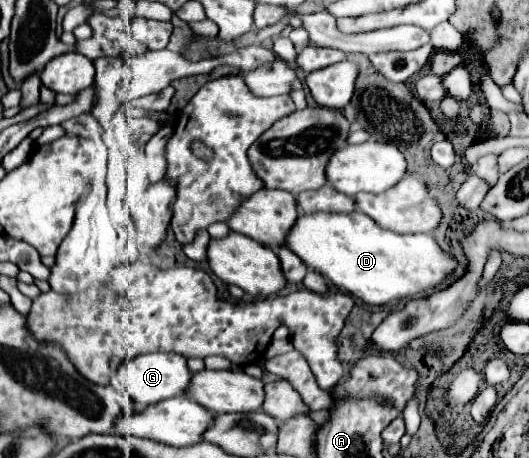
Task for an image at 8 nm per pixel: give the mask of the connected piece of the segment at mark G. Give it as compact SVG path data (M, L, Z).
M154 352L154 354L142 354L132 360L126 360L118 370L118 380L126 388L128 396L136 402L136 406L146 408L156 402L184 394L192 382L192 370L188 368L186 358L180 354Z

